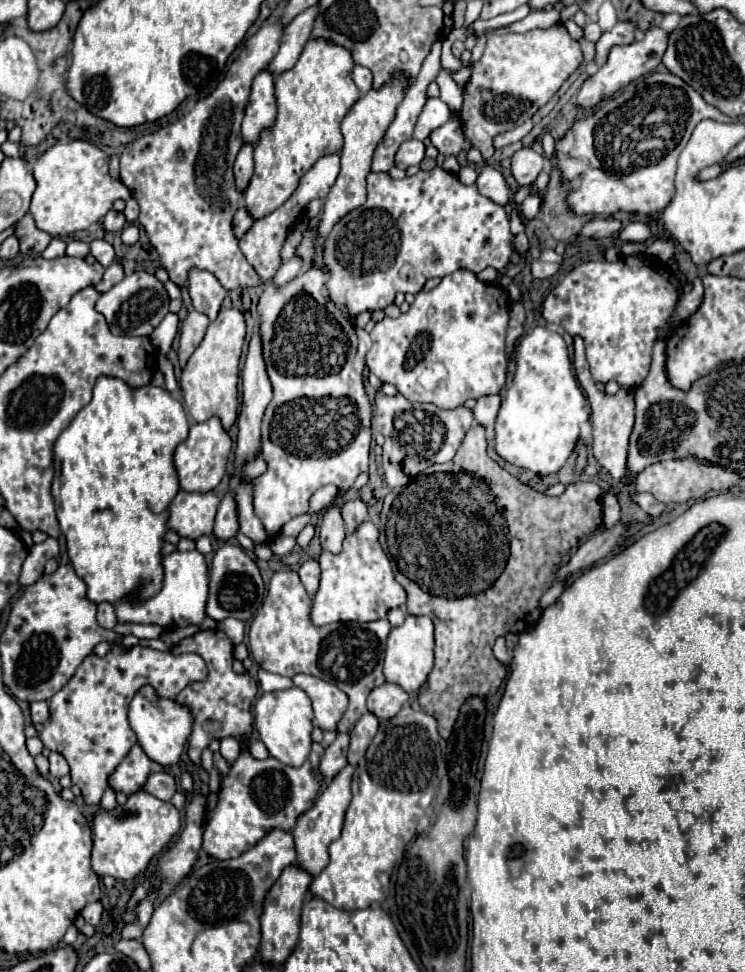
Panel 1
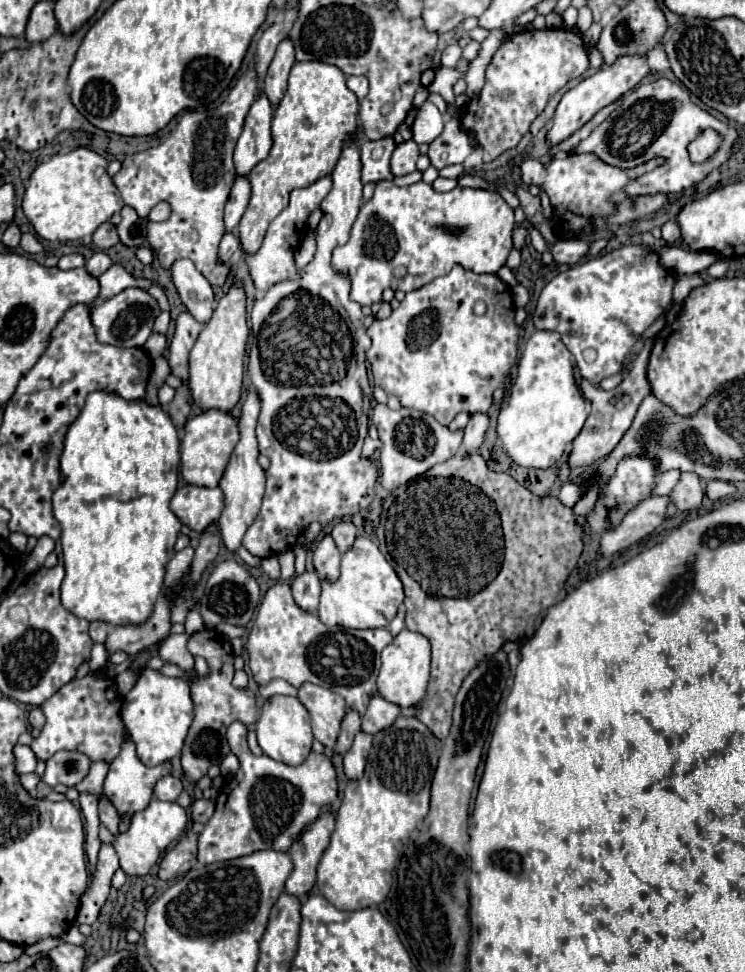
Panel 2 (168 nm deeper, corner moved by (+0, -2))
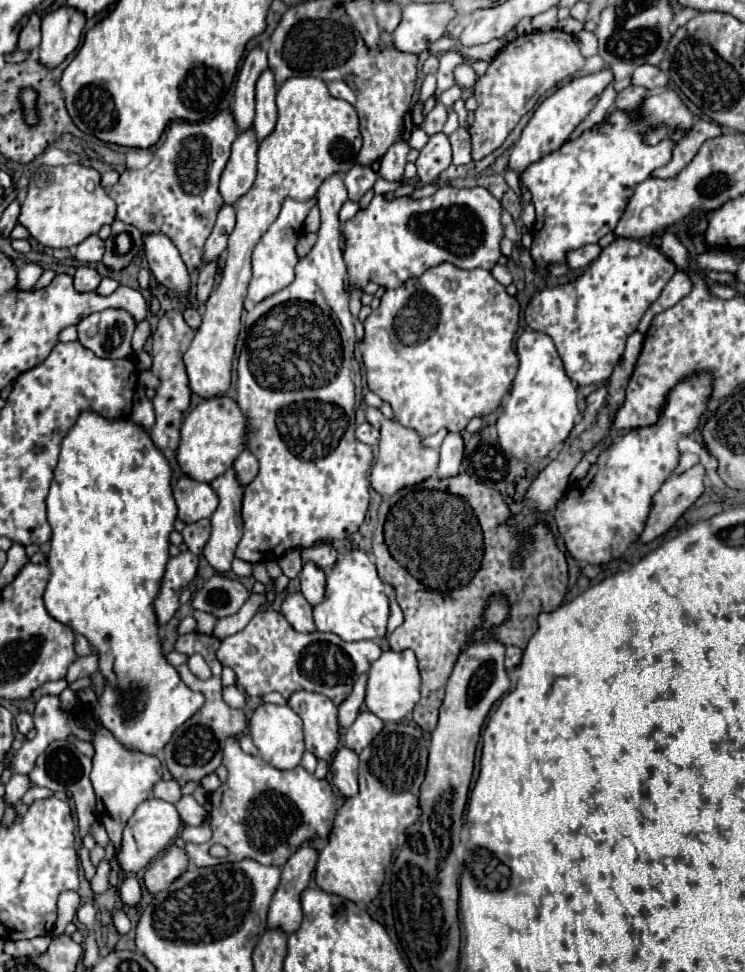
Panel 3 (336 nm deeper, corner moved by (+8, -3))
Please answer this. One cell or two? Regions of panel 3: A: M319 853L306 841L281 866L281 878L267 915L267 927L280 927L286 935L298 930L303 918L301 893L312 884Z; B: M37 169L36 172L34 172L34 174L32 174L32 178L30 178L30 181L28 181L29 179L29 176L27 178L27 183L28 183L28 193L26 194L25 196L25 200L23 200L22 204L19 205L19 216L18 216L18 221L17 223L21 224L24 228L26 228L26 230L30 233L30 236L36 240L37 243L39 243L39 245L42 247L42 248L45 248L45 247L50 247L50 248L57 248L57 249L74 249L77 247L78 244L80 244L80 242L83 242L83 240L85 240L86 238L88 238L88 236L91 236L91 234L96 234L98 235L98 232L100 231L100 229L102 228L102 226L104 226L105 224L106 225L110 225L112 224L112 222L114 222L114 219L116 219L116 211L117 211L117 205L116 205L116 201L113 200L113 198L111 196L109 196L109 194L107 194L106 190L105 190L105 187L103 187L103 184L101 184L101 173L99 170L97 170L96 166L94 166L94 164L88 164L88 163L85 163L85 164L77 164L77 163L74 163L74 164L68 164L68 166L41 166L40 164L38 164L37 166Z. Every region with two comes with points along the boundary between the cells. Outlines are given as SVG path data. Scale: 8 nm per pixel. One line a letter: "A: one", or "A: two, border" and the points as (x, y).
A: one
B: one

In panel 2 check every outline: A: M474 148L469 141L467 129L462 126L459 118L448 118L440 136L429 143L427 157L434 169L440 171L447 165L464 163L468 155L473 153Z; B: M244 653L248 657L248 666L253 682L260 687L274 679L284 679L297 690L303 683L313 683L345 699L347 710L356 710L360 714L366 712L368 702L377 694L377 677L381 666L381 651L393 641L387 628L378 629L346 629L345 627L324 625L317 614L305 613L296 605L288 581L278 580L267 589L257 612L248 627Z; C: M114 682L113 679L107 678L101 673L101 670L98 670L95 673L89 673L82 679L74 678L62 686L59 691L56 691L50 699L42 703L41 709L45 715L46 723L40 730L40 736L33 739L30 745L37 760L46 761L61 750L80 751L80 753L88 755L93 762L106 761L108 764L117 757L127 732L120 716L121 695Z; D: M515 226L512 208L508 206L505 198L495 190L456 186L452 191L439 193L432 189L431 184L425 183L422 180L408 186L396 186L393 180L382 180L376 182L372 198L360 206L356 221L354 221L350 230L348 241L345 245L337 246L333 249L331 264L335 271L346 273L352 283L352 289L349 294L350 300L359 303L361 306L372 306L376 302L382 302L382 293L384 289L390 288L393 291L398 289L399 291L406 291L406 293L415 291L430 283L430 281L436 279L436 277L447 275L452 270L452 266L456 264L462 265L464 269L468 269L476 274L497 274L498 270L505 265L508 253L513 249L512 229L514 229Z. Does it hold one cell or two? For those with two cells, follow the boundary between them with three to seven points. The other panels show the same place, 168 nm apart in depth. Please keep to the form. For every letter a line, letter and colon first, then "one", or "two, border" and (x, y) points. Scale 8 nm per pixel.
A: one
B: one
C: one
D: one

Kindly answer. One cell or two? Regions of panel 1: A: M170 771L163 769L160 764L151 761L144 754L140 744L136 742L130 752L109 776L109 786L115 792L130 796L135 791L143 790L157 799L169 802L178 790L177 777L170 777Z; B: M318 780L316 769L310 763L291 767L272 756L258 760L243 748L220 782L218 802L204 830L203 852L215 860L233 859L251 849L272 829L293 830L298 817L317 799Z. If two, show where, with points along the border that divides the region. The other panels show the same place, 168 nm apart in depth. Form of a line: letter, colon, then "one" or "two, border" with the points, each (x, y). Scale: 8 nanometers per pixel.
A: two, border (163, 770), (153, 771), (141, 786), (142, 789)
B: one

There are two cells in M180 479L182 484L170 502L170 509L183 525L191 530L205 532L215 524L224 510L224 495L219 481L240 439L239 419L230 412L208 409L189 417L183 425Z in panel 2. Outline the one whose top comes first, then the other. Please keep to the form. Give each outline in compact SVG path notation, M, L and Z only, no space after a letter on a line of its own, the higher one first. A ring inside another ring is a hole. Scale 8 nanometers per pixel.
M208 409L189 417L183 425L180 479L182 483L199 487L219 487L219 481L240 439L239 419L230 412Z
M182 483L170 502L170 509L183 525L205 532L224 510L224 495L219 487L199 487Z

